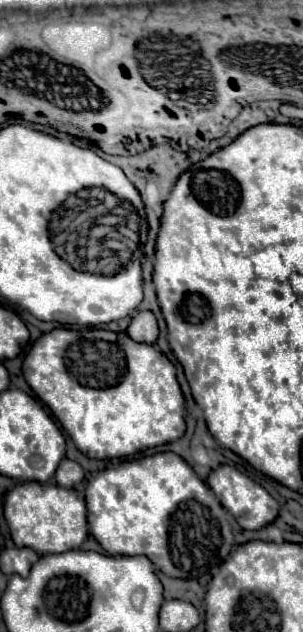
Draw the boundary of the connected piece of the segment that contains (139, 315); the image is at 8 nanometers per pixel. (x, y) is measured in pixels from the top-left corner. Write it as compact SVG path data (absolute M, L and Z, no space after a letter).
M135 312L133 320L127 328L129 338L133 338L135 342L145 342L145 344L155 344L159 328L157 328L157 320L153 316L153 312Z

